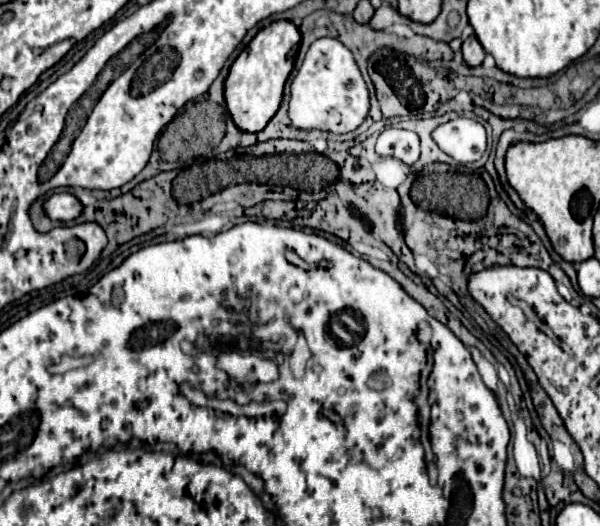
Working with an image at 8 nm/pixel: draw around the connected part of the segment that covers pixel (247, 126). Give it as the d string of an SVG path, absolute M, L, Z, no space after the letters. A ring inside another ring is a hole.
M274 21L260 29L258 35L236 57L226 79L224 99L234 123L242 131L258 133L274 117L282 103L284 85L294 69L294 49L300 45L300 29L292 21Z

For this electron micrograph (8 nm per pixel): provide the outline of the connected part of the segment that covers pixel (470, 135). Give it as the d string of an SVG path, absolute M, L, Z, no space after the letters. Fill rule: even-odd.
M456 117L439 125L433 139L442 151L462 165L478 161L486 151L486 129L470 117Z

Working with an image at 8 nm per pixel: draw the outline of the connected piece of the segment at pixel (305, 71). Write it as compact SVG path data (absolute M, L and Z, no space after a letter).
M318 39L310 45L306 59L292 81L290 119L298 129L322 129L332 133L354 131L368 115L370 99L354 55L336 39Z

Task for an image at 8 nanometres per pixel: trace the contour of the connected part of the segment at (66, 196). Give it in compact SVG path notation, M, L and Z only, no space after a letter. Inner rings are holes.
M54 193L44 201L42 209L52 221L72 221L82 213L80 201L70 193Z

